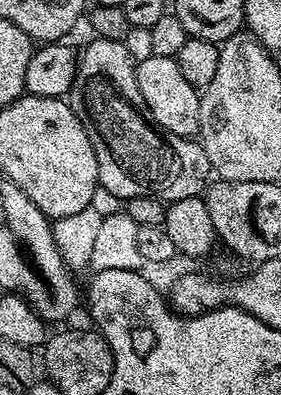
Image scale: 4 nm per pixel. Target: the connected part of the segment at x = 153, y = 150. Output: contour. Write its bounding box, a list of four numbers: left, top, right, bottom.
[66,37,212,203]

